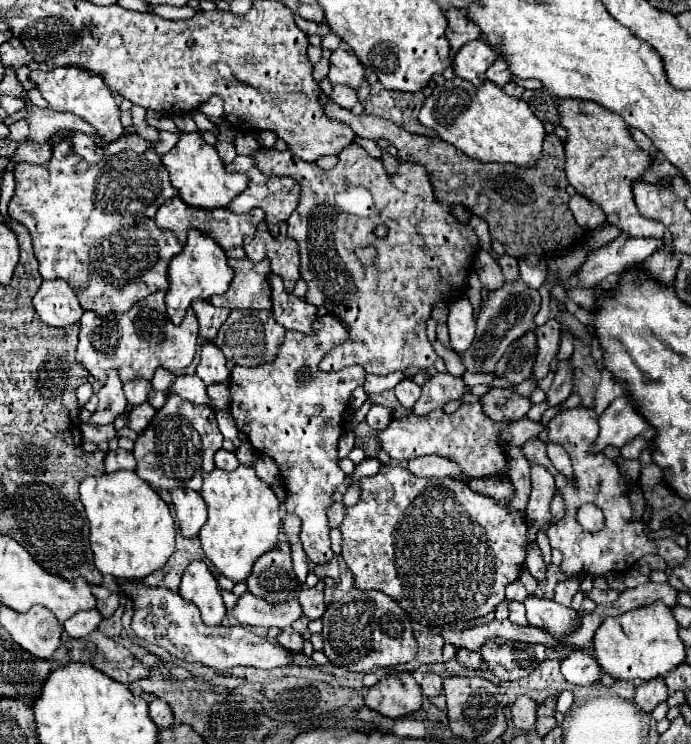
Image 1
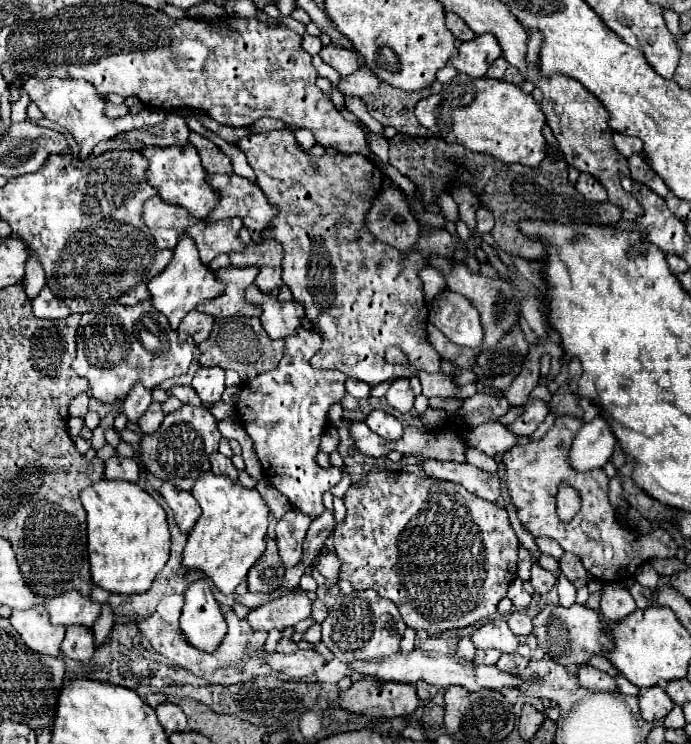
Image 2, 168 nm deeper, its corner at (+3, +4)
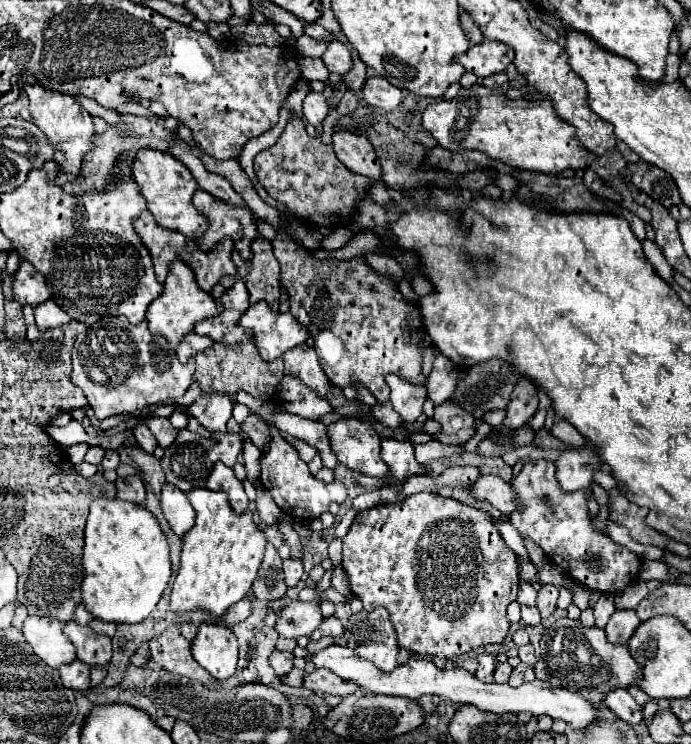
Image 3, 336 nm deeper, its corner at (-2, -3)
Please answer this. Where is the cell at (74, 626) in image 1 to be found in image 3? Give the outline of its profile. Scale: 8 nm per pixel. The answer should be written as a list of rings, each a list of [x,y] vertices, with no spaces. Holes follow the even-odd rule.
[[[81,660],[69,662],[69,664],[59,668],[63,684],[67,688],[75,688],[75,690],[87,690],[89,688],[89,672],[91,672],[91,666],[81,662]]]

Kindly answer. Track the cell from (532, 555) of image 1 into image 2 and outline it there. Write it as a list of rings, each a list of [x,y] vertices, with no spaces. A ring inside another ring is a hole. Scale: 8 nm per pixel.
[[[534,563],[534,565],[532,565],[530,583],[532,583],[532,587],[534,587],[534,593],[544,595],[544,593],[548,593],[548,591],[556,585],[556,579],[554,579],[554,575],[552,575],[550,571],[544,571],[538,563]]]

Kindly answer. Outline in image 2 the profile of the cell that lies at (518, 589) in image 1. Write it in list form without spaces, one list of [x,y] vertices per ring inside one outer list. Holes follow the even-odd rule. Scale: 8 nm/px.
[[[516,577],[516,579],[512,581],[512,585],[510,585],[510,589],[508,589],[508,599],[514,603],[514,607],[516,607],[518,611],[524,611],[524,609],[530,605],[532,595],[524,591],[520,577]]]

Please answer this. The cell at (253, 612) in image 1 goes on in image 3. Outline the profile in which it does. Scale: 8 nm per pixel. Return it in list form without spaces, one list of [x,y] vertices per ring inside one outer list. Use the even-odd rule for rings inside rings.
[[[293,600],[283,608],[281,616],[275,622],[275,630],[283,638],[311,636],[311,632],[321,624],[321,618],[323,616],[319,610],[319,602]]]

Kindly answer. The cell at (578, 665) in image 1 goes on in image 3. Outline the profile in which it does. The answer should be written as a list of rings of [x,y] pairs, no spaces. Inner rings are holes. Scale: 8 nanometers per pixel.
[[[611,690],[609,694],[605,694],[605,706],[629,724],[639,724],[643,718],[641,706],[633,700],[633,696],[627,690]]]

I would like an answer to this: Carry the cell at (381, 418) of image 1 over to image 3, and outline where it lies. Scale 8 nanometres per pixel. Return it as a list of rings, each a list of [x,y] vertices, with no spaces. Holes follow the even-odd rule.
[[[383,438],[381,440],[381,458],[387,462],[389,472],[393,476],[389,478],[391,484],[401,484],[413,474],[429,472],[429,468],[423,468],[417,464],[413,456],[413,444],[409,440]]]

